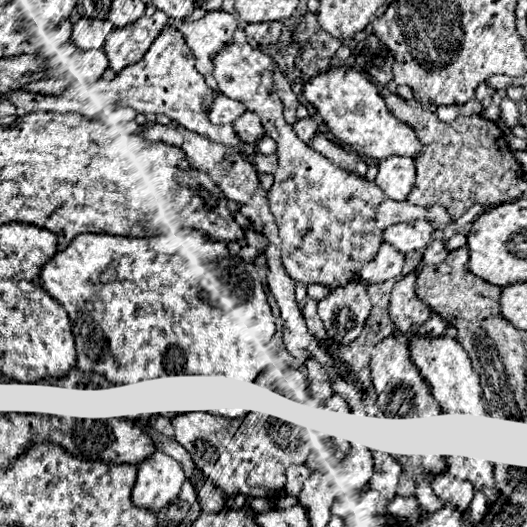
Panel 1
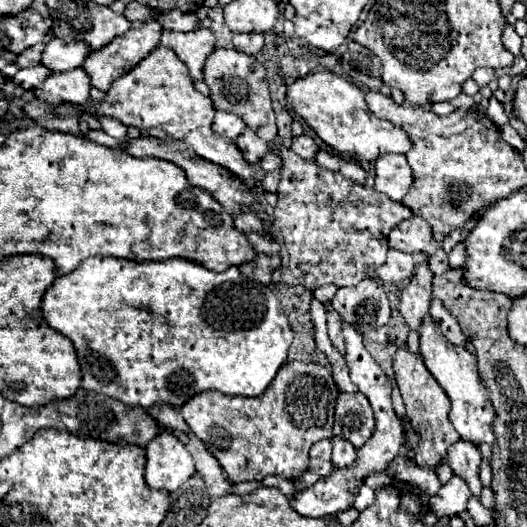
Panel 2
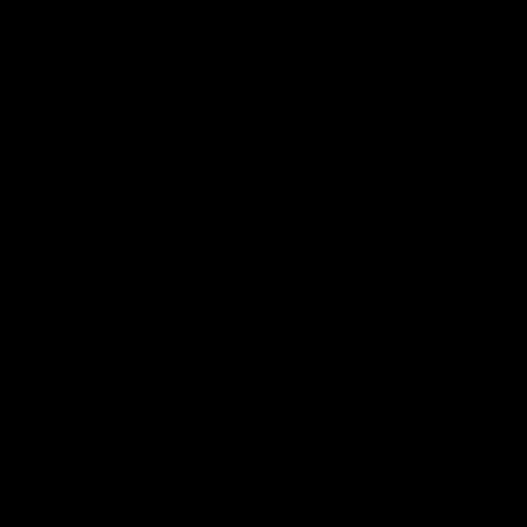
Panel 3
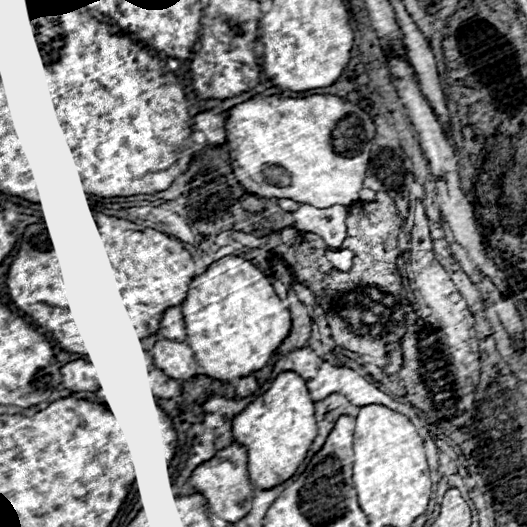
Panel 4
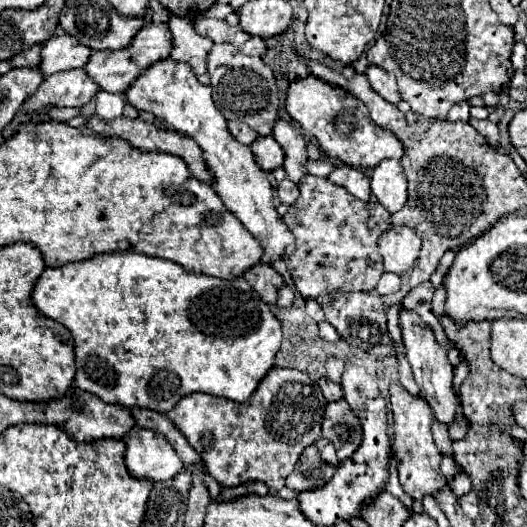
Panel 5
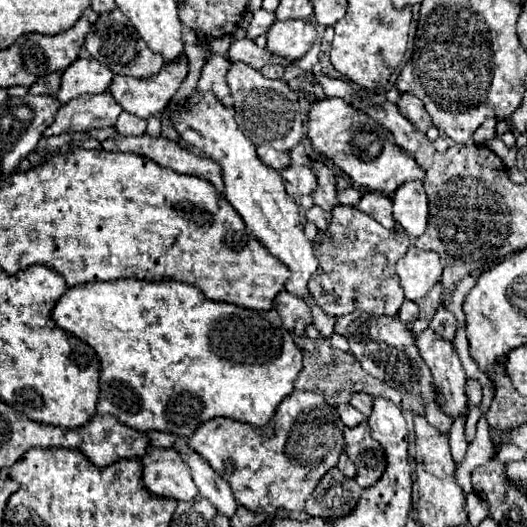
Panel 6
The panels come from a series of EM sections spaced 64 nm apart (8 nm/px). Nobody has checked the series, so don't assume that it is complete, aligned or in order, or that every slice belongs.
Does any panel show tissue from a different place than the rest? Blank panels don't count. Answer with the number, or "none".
4

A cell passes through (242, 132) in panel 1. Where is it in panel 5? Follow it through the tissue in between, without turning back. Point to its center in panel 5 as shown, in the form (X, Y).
(268, 151)

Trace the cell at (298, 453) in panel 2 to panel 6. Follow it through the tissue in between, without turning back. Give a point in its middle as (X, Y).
(271, 469)

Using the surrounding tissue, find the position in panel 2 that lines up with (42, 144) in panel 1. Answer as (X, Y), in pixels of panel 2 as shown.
(32, 165)

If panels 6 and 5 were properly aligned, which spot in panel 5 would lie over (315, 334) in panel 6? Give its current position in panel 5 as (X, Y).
(292, 309)

